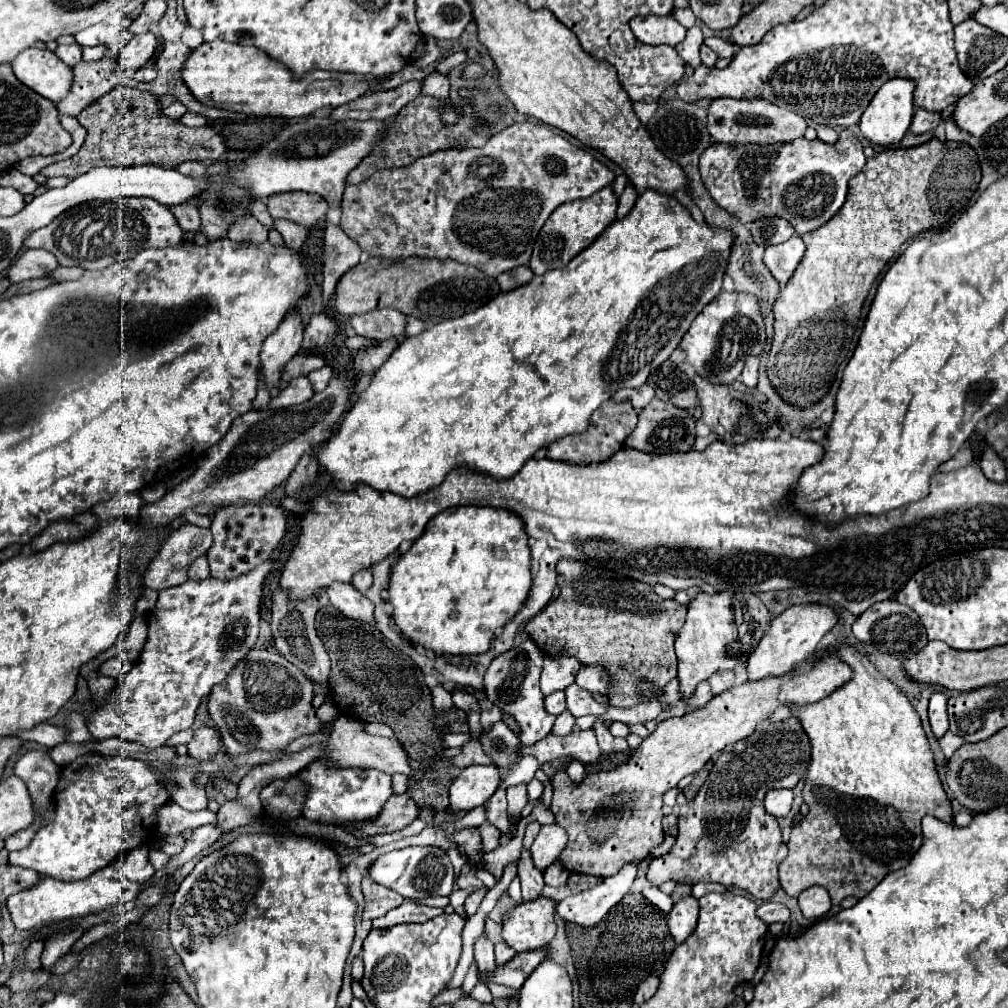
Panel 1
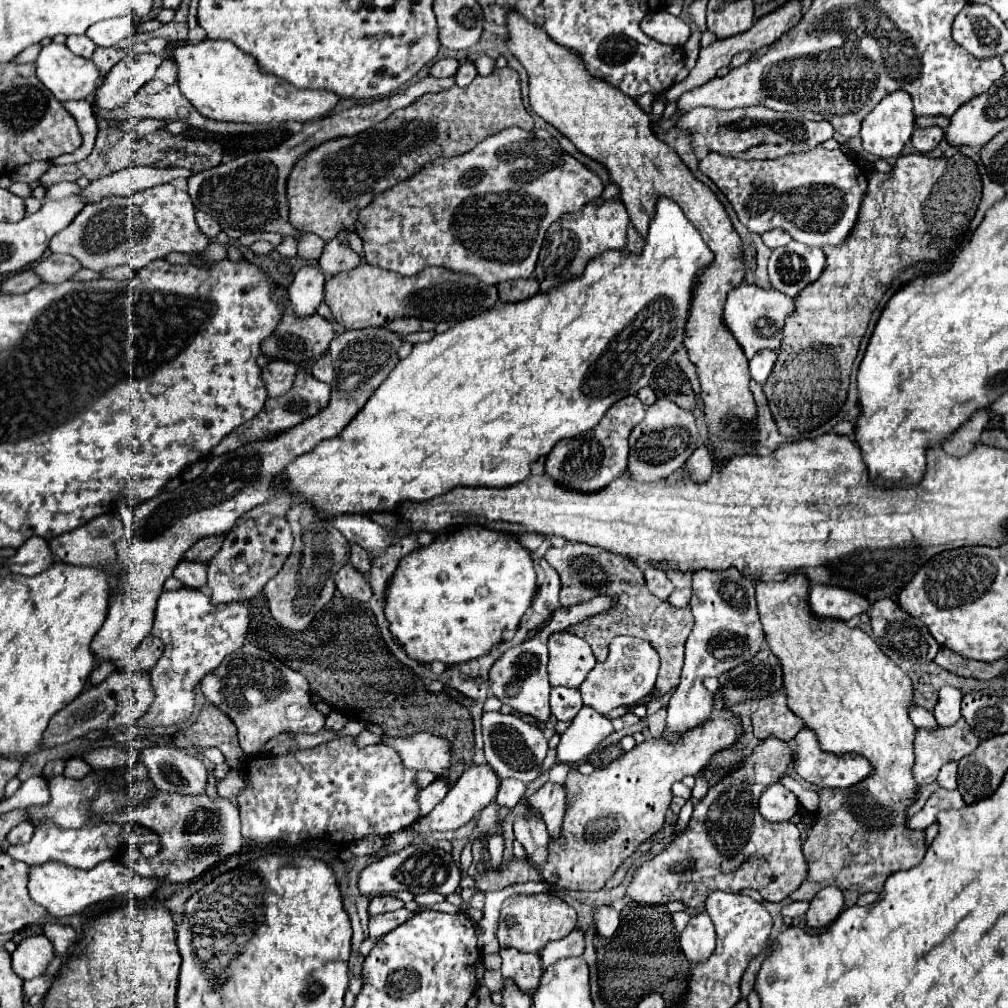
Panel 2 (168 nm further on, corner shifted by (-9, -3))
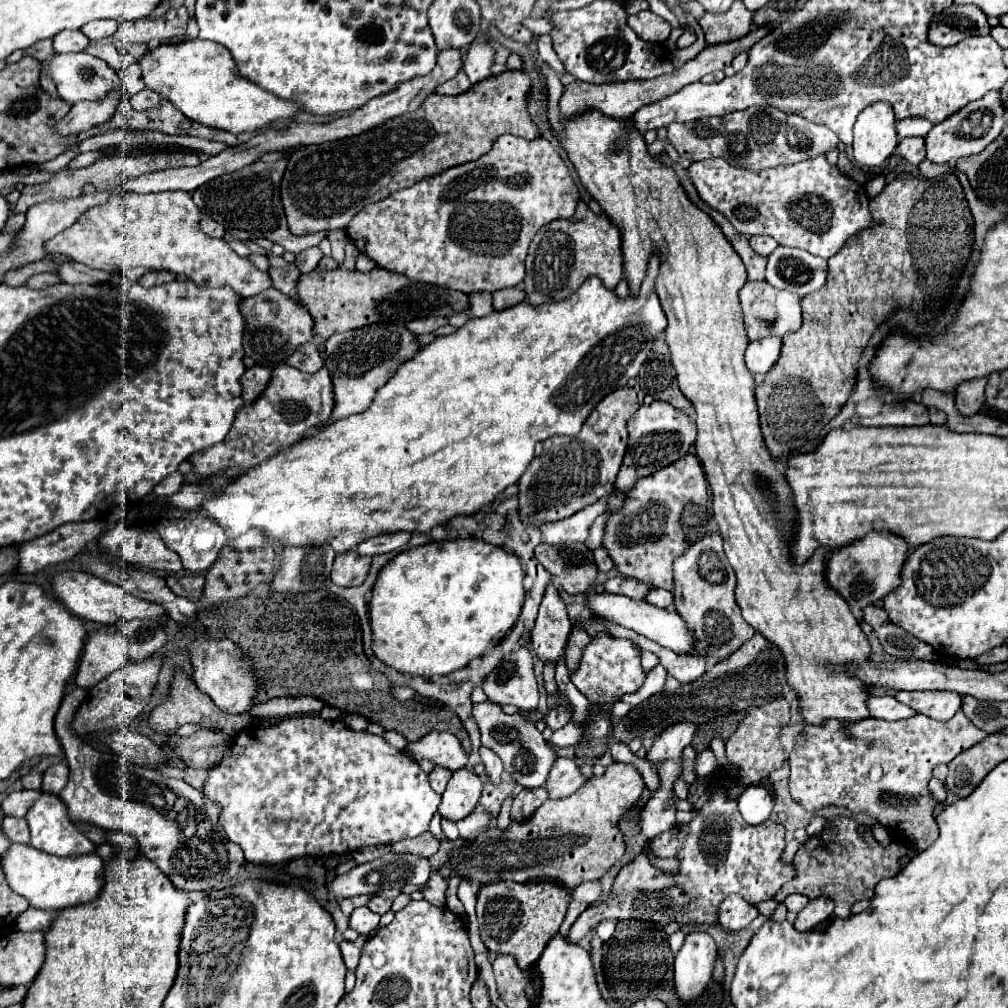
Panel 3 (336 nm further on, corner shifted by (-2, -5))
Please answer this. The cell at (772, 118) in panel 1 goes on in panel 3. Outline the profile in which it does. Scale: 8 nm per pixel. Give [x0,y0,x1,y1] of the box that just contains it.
[668,108,840,172]

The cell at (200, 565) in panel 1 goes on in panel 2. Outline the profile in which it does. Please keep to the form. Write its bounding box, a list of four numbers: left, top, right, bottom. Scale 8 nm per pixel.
[173,560,207,590]

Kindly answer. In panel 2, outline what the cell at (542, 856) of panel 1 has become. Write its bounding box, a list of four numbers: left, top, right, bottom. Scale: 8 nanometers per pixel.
[527,782,565,840]

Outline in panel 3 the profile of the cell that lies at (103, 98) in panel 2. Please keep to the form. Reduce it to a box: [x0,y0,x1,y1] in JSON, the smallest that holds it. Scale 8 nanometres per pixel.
[54,94,122,136]

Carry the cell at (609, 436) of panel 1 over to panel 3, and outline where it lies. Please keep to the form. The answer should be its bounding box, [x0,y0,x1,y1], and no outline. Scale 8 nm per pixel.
[518,386,640,526]

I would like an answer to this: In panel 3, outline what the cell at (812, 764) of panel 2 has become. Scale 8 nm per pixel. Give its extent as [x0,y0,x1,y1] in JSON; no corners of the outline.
[788,712,988,852]

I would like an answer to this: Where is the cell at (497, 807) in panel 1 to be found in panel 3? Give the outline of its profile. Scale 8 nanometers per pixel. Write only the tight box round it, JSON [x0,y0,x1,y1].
[480,748,502,784]

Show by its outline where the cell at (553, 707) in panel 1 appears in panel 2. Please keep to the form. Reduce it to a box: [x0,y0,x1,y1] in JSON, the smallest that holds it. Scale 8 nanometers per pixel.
[551,688,583,722]

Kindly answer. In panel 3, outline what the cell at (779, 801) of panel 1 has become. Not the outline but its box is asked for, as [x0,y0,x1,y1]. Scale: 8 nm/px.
[738,786,774,826]

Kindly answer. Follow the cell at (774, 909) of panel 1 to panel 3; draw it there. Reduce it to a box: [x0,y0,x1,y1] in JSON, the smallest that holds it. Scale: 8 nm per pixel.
[784,894,810,914]

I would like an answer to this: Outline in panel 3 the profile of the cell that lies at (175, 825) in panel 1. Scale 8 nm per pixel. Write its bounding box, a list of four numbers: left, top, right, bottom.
[54,688,246,892]

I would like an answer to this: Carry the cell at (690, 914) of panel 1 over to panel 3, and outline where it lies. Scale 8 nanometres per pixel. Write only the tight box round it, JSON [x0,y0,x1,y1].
[674,932,718,1002]

